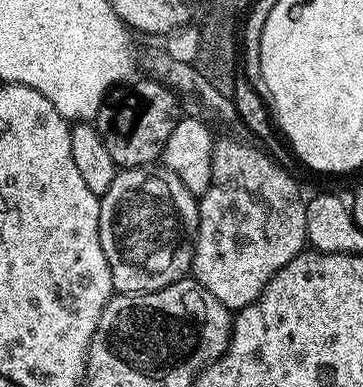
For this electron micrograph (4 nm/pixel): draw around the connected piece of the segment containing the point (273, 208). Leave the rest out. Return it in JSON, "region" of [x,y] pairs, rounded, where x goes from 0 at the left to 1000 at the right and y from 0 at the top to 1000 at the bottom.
{"region":[[[617,359],[628,364],[598,362],[584,377],[584,450],[579,452],[579,483],[545,509],[545,587],[534,594],[534,630],[529,636],[529,690],[526,713],[556,742],[567,742],[567,752],[579,752],[579,762],[590,762],[590,773],[601,773],[601,783],[612,783],[631,804],[658,804],[678,796],[689,783],[700,783],[719,762],[733,742],[733,731],[744,731],[744,721],[766,700],[777,700],[777,690],[788,690],[788,680],[799,680],[799,669],[810,669],[826,654],[840,651],[848,610],[843,607],[843,509],[826,501],[826,488],[815,481],[815,468],[799,450],[782,439],[780,424],[763,421],[738,403],[725,382],[708,380],[702,372],[680,375],[672,364],[639,364],[650,359]]]}

